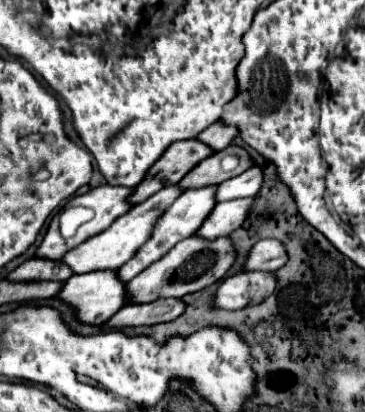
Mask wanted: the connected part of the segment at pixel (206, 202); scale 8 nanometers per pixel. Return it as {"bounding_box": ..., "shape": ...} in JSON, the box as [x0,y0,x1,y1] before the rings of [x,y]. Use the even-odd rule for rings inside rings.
{"bounding_box":[118,186,216,282],"shape":[[[206,186],[206,188],[200,188],[200,190],[186,190],[186,192],[182,192],[182,196],[160,216],[160,220],[158,220],[158,224],[156,224],[156,228],[154,228],[152,238],[136,252],[136,256],[134,256],[130,262],[126,262],[126,264],[118,270],[120,280],[124,280],[124,282],[132,280],[132,278],[138,276],[144,268],[148,268],[152,262],[156,262],[156,260],[160,260],[164,254],[168,254],[168,252],[176,246],[176,242],[180,242],[180,240],[184,240],[184,238],[196,234],[198,228],[204,224],[204,218],[208,218],[208,212],[214,210],[214,206],[216,206],[216,186]]]}

